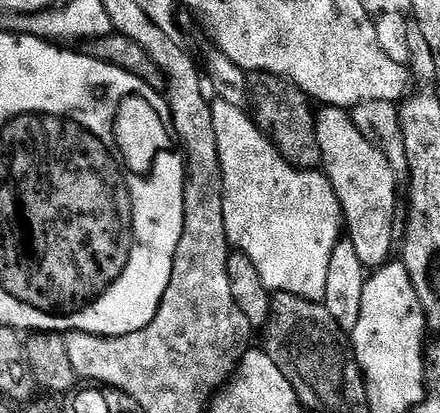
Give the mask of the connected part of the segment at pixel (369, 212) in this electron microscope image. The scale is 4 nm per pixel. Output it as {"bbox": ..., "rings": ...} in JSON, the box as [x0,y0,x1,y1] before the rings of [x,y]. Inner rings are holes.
{"bbox":[315,106,396,269],"rings":[[[321,106],[315,112],[316,144],[320,146],[322,170],[328,176],[330,185],[340,203],[343,222],[346,224],[346,235],[352,242],[351,254],[355,262],[364,269],[377,269],[389,262],[388,254],[392,251],[392,210],[396,207],[396,175],[383,155],[381,148],[376,146],[367,134],[352,119],[343,107]]]}

